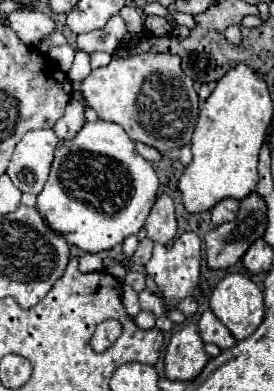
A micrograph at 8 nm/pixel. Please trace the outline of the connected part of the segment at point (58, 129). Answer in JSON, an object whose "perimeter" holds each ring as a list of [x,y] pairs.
{"perimeter":[[[71,100],[65,108],[65,114],[53,126],[53,132],[57,134],[59,140],[71,140],[83,128],[83,124],[85,124],[83,104],[77,100]]]}

